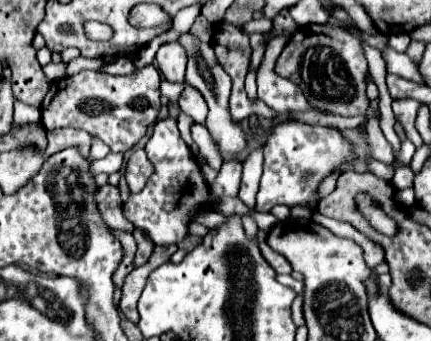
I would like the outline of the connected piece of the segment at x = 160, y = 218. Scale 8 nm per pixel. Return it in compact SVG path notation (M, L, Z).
M166 117L166 119L158 121L154 125L154 133L144 149L146 149L150 163L154 165L154 173L150 175L146 187L140 193L132 193L128 197L122 211L124 211L124 217L134 227L148 231L150 239L156 245L172 245L172 243L178 245L180 241L184 241L188 237L188 225L192 223L192 219L196 219L204 209L210 209L210 207L214 207L218 213L222 213L226 217L250 215L258 223L258 227L262 227L264 231L270 231L278 223L278 219L272 213L264 213L264 223L262 223L262 213L246 207L238 197L222 197L220 201L214 201L214 195L202 175L198 161L194 161L190 147L182 141L182 137L178 133L176 119Z

